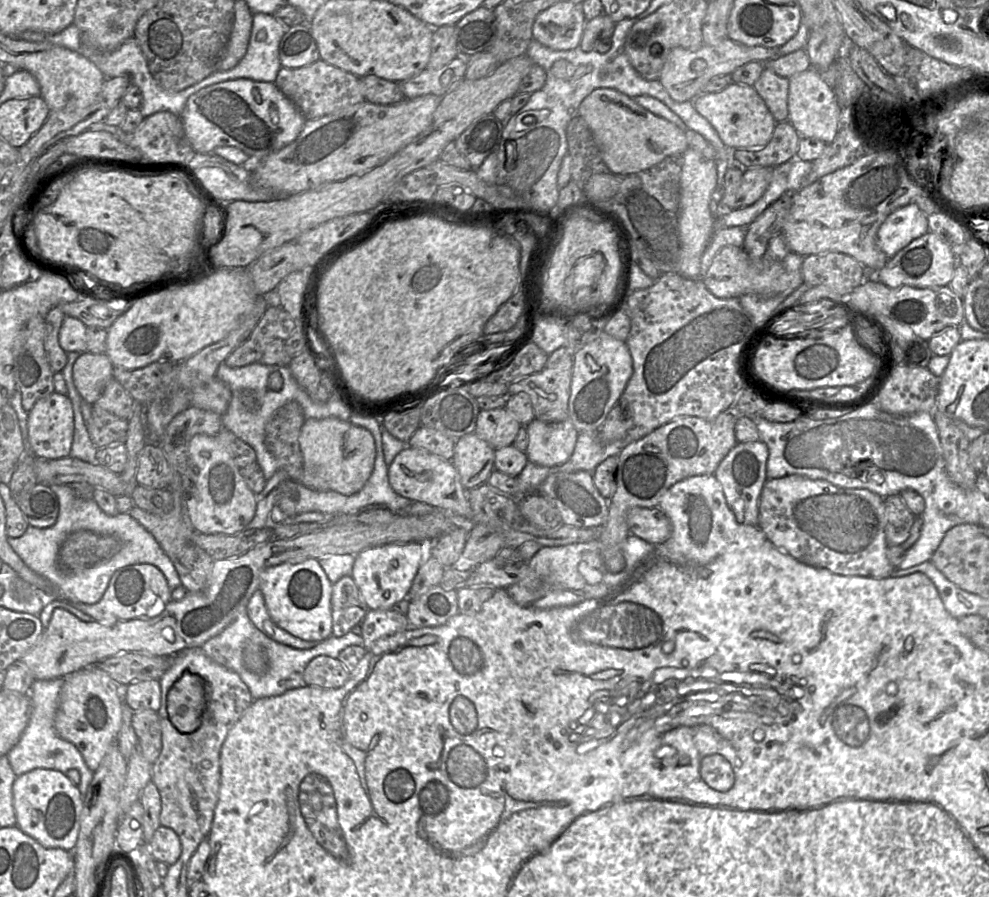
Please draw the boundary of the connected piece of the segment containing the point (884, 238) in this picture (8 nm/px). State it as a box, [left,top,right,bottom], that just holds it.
[877,203,929,258]

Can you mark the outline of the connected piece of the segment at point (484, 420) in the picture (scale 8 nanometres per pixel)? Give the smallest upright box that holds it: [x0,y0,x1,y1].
[474,407,522,450]

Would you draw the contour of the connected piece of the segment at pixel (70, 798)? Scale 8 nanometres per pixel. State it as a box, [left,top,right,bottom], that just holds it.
[12,768,83,852]

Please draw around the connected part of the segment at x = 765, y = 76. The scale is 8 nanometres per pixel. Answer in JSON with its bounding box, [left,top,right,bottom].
[753,67,789,122]

